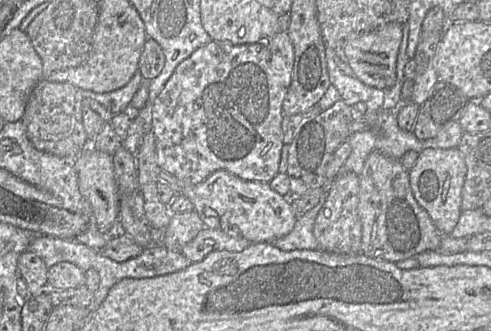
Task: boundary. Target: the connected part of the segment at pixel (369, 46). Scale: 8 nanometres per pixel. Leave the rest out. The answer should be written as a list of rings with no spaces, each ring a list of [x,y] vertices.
[[[398,22],[388,23],[372,32],[358,36],[344,46],[348,64],[356,78],[368,86],[384,90],[388,90],[395,84],[397,58],[403,38],[403,26]]]

